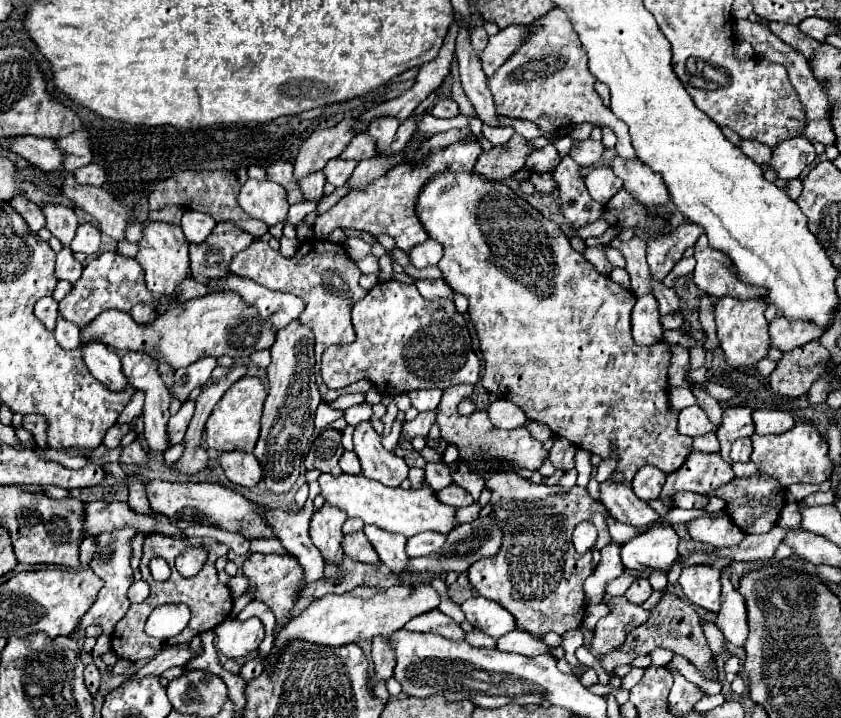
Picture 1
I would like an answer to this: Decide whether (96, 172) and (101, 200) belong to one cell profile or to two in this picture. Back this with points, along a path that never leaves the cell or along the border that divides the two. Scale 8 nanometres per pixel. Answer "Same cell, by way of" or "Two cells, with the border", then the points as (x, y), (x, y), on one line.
Two cells, with the border (73, 171), (73, 175), (75, 176), (76, 182), (78, 182), (78, 184), (96, 186), (97, 188), (102, 187)

